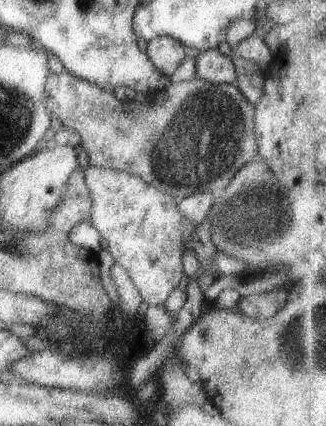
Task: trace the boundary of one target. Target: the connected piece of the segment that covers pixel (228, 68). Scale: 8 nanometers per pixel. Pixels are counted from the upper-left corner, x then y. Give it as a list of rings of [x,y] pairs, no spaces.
[[[215,48],[199,52],[194,58],[194,77],[212,84],[235,83],[238,72],[228,55]]]

